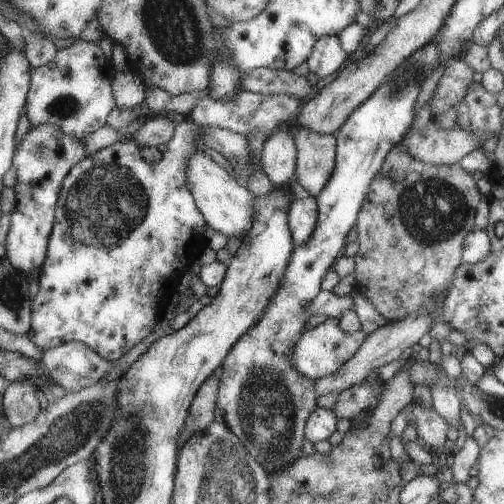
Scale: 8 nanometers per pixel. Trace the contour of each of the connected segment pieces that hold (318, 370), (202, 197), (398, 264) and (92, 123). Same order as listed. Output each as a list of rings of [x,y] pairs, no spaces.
[[[326,319],[324,323],[301,334],[301,338],[294,345],[294,352],[290,355],[289,361],[299,373],[313,381],[332,375],[357,354],[358,348],[368,338],[362,329],[350,332],[350,336],[348,333],[340,329],[338,319]]]
[[[202,149],[189,156],[186,167],[188,188],[190,188],[196,203],[205,215],[206,222],[214,229],[227,237],[239,235],[241,238],[252,228],[256,219],[256,196],[248,187],[242,186],[236,177],[233,177],[223,166],[204,153]]]
[[[400,142],[392,151],[386,155],[385,164],[378,171],[378,174],[374,180],[374,183],[369,188],[369,194],[366,198],[366,202],[362,207],[361,215],[358,216],[358,239],[359,244],[358,252],[356,253],[355,260],[355,284],[354,290],[358,290],[362,293],[362,296],[365,296],[376,308],[382,316],[386,317],[386,320],[395,321],[396,319],[404,319],[405,316],[412,315],[417,312],[426,312],[434,311],[437,314],[442,314],[442,303],[438,303],[434,300],[440,295],[444,295],[448,292],[448,288],[452,286],[453,278],[455,275],[455,269],[462,265],[462,247],[465,242],[466,236],[472,232],[476,226],[474,225],[474,217],[476,216],[476,206],[478,202],[482,200],[481,194],[478,191],[478,184],[476,180],[472,177],[472,173],[466,171],[464,168],[460,167],[458,163],[451,165],[431,165],[422,161],[419,161],[415,158],[412,153],[409,151],[409,148],[406,143]]]
[[[80,39],[62,49],[52,62],[34,69],[26,108],[33,127],[54,125],[68,136],[82,140],[104,128],[118,106],[114,94],[115,70],[113,59],[106,56],[99,43]]]

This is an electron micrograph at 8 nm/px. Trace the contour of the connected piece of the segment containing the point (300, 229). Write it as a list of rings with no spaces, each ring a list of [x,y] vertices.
[[[316,197],[294,200],[289,210],[289,227],[293,233],[294,246],[308,242],[317,228],[320,216],[320,205]]]

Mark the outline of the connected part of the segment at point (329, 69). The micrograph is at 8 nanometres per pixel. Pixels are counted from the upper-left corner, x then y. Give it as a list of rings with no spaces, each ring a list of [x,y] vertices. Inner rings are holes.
[[[326,35],[318,39],[313,48],[313,54],[307,60],[310,71],[317,74],[320,80],[330,77],[330,74],[340,70],[348,54],[336,35]]]

